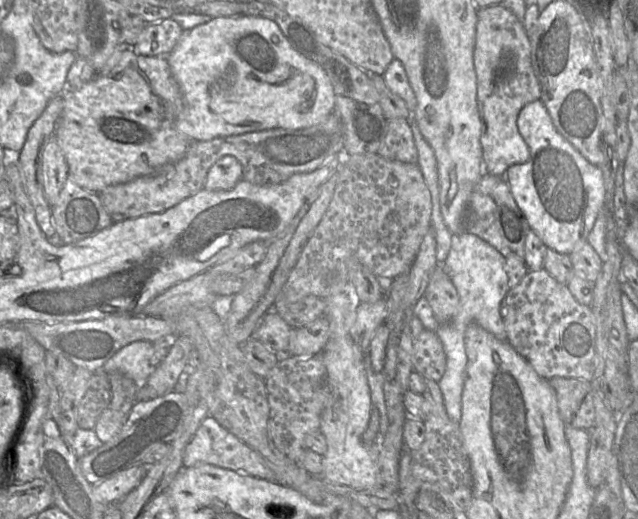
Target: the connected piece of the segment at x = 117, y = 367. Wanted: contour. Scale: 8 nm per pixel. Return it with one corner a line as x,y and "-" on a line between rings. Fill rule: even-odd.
135,341
118,350
102,369
110,374
121,372
138,383
145,382
154,368
150,364
153,353
153,343

